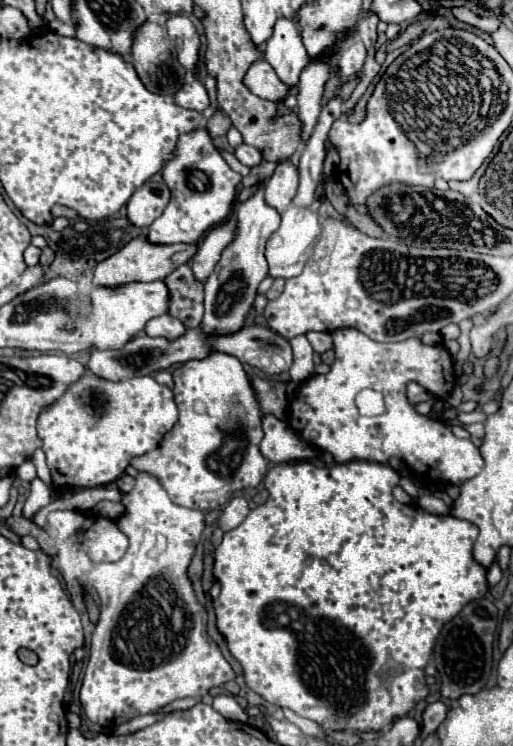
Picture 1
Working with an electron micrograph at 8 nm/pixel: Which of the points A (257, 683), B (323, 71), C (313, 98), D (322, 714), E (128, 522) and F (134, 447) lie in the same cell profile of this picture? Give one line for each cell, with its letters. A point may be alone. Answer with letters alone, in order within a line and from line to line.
A D
B C
E
F

